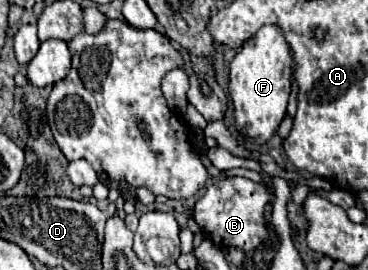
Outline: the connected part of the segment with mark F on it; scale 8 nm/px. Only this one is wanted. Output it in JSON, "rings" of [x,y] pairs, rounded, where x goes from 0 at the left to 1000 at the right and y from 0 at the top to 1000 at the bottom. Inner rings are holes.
{"rings":[[[720,93],[688,130],[655,189],[628,226],[628,278],[622,278],[622,352],[633,374],[633,441],[639,463],[655,470],[655,493],[682,515],[709,515],[709,530],[726,530],[758,478],[774,419],[780,419],[780,367],[791,344],[791,181],[753,93]]]}

